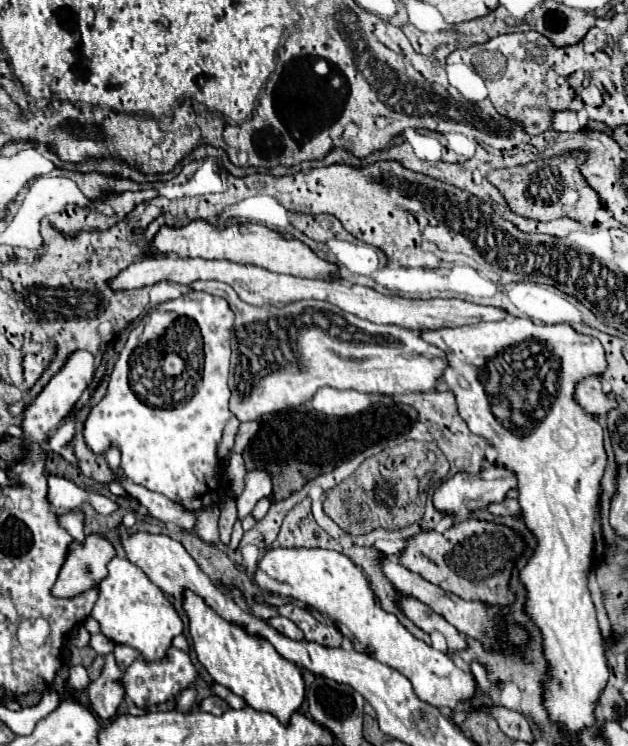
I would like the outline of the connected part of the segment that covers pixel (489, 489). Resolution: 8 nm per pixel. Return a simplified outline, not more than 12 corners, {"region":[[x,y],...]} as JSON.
{"region":[[498,466],[460,472],[434,492],[442,514],[474,512],[502,502],[514,486]]}

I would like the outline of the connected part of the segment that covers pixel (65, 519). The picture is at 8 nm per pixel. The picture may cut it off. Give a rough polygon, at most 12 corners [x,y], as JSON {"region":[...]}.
{"region":[[58,514],[60,524],[74,540],[84,540],[84,514]]}

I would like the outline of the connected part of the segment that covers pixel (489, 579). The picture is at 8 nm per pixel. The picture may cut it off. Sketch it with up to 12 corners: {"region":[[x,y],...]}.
{"region":[[464,520],[412,536],[398,562],[464,600],[506,608],[524,542]]}

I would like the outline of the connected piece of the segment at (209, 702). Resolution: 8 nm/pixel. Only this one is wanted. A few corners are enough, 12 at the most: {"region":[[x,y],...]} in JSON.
{"region":[[220,696],[202,700],[200,708],[214,716],[230,710],[228,702]]}

